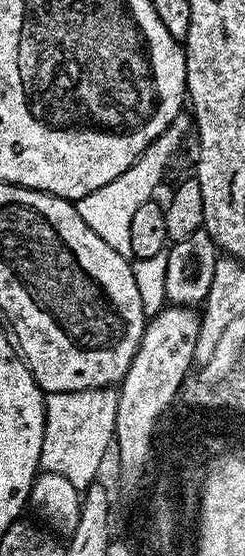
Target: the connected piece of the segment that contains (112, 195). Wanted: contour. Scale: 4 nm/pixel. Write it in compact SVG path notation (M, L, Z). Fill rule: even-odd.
M169 128L163 131L150 145L141 152L135 159L135 163L123 175L111 179L107 187L99 187L99 191L91 191L91 195L83 195L83 199L75 202L79 211L79 219L111 247L111 251L119 251L119 255L132 258L131 251L131 222L136 209L143 203L154 200L157 184L161 181L161 169L169 165L169 156L181 145L177 138L176 128Z

